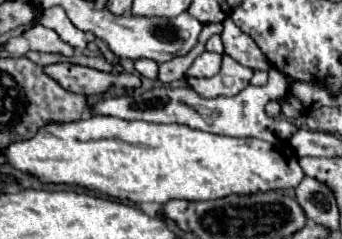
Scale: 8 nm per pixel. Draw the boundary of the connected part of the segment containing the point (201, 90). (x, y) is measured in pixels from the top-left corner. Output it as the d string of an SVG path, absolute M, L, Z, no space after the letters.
M218 72L212 78L192 78L192 76L184 76L184 80L188 82L190 88L194 88L196 94L200 94L204 98L222 96L222 72Z

